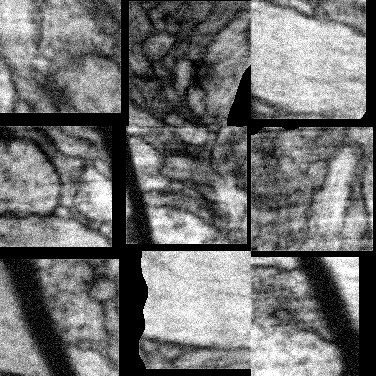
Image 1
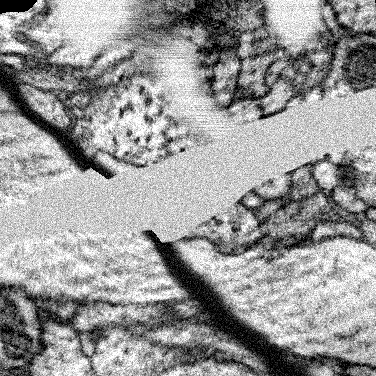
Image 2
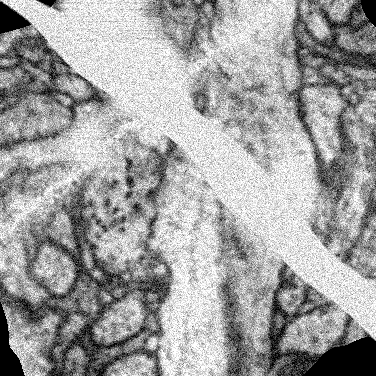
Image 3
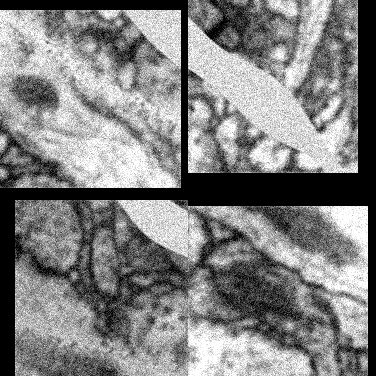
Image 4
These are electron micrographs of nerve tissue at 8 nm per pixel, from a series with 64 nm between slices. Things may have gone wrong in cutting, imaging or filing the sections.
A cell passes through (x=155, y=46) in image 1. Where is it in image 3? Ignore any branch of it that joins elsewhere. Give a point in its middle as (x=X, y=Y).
(x=76, y=88)

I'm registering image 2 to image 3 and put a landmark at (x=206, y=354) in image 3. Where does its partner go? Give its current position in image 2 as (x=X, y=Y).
(x=34, y=166)

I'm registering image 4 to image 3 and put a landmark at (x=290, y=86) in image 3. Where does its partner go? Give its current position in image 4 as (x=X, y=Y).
(x=13, y=138)

